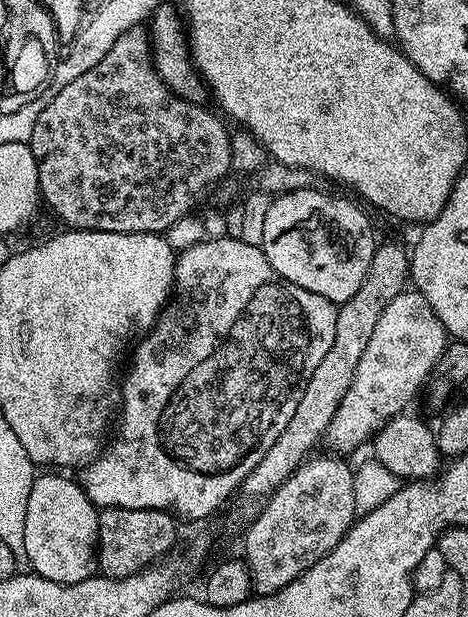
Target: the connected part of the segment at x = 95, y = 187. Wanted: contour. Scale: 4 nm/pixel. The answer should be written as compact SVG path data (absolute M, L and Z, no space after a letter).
M142 25L128 29L120 37L116 37L112 49L108 49L108 53L104 53L104 57L100 57L100 61L92 65L88 73L80 73L76 81L68 81L64 89L56 91L52 101L48 101L48 105L44 105L41 113L36 117L29 145L36 157L38 189L44 196L45 206L47 203L66 222L65 226L75 231L115 231L129 235L135 235L141 231L166 233L173 223L180 222L201 201L202 194L209 187L216 186L226 174L231 174L232 171L230 166L231 132L226 131L227 124L217 114L214 116L212 112L205 111L206 109L205 106L197 103L184 101L158 76L150 52L149 30Z

